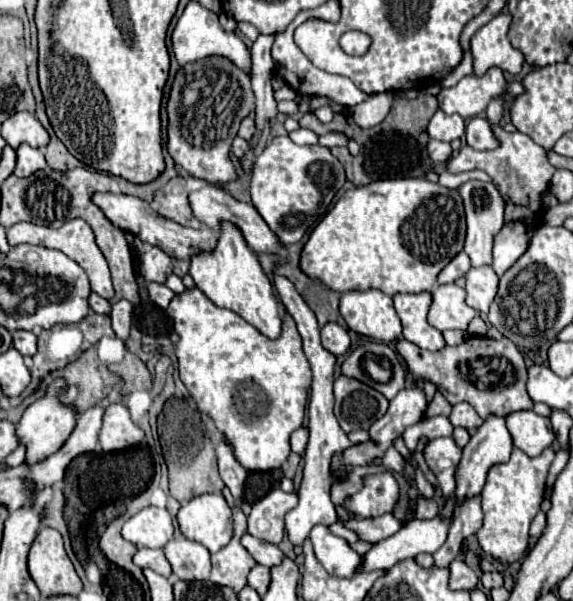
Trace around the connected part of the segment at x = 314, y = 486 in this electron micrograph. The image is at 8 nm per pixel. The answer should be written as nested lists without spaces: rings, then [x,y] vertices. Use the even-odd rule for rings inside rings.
[[[274,276],[274,286],[276,286],[276,292],[278,292],[278,298],[282,302],[282,306],[286,308],[286,312],[294,318],[296,326],[298,326],[298,332],[302,336],[302,342],[304,342],[304,354],[310,362],[310,368],[312,368],[312,394],[310,394],[310,406],[308,406],[308,432],[310,432],[310,440],[308,440],[308,446],[306,446],[306,454],[304,454],[304,460],[306,460],[306,466],[304,466],[304,476],[302,476],[302,482],[298,486],[298,504],[286,514],[286,532],[288,532],[288,538],[294,546],[304,546],[310,530],[316,526],[316,524],[336,524],[340,518],[336,514],[336,508],[330,500],[330,484],[332,484],[332,478],[330,478],[330,458],[332,454],[336,452],[342,452],[346,448],[352,446],[352,442],[348,440],[346,432],[342,432],[334,412],[332,412],[332,406],[334,406],[334,396],[332,396],[332,382],[334,382],[334,368],[336,368],[336,358],[322,348],[320,344],[320,328],[318,328],[318,322],[316,322],[316,316],[314,312],[308,308],[308,304],[302,300],[302,296],[294,290],[294,286],[282,278],[282,276]]]

